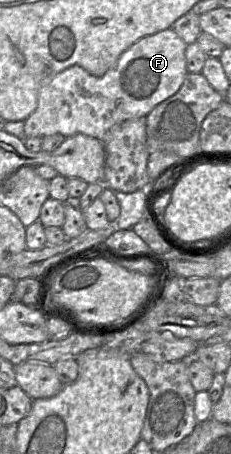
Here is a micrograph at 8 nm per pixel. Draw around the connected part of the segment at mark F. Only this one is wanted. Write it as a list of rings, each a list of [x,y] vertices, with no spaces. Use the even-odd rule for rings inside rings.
[[[172,28],[146,36],[122,53],[114,67],[103,76],[89,74],[82,67],[74,65],[54,76],[38,92],[37,107],[24,121],[25,137],[44,137],[61,134],[71,137],[76,134],[91,136],[100,141],[106,140],[108,133],[121,123],[146,117],[155,106],[173,96],[182,86],[186,68],[185,50],[187,44]]]

